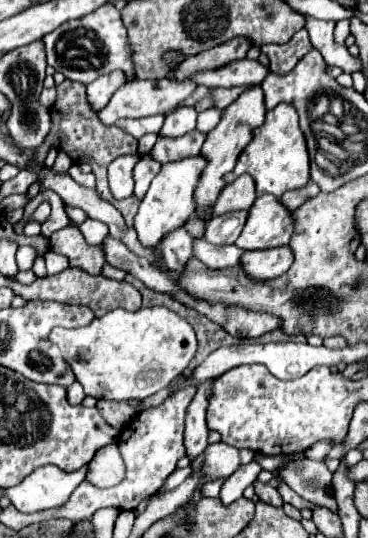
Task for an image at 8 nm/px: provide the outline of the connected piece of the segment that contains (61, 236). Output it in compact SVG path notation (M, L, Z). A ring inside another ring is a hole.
M70 223L64 229L58 229L50 235L50 249L54 253L66 255L70 259L70 267L82 267L90 275L100 275L106 265L106 255L100 245L92 247L84 241L78 225Z

